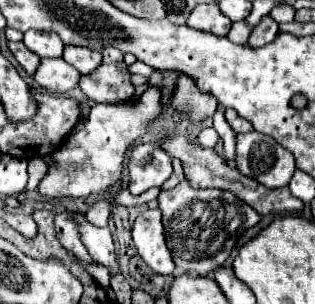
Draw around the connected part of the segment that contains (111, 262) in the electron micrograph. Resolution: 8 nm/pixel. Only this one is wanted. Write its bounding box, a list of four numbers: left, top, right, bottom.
[76,215,118,273]

